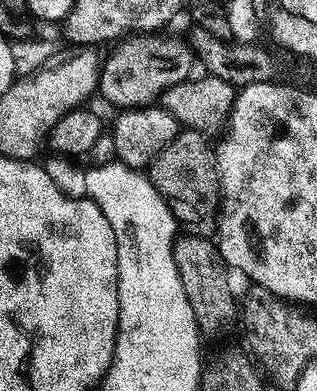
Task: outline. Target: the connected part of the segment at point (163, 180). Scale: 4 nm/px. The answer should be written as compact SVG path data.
M180 130L178 137L168 145L164 151L154 159L149 168L149 178L157 193L169 205L176 224L183 223L192 235L211 237L216 234L217 220L219 218L219 205L221 196L219 194L219 170L215 167L215 147L207 144L208 136L202 131Z

